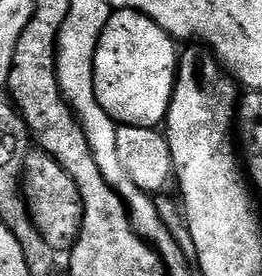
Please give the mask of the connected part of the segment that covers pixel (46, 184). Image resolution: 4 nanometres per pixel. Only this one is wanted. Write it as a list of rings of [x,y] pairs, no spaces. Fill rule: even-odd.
[[[41,150],[31,151],[24,165],[24,195],[30,208],[30,216],[34,225],[44,234],[48,246],[52,246],[59,254],[69,253],[82,233],[84,222],[84,206],[82,195],[68,170],[56,162],[48,153]]]

